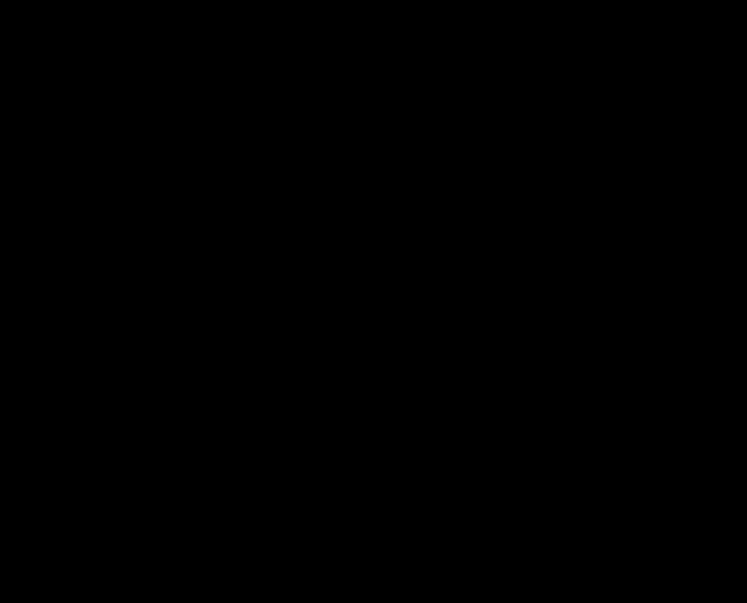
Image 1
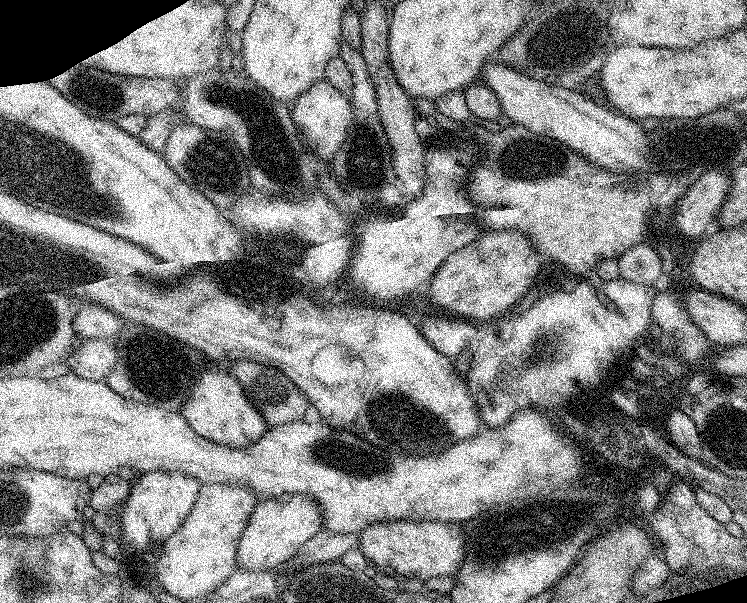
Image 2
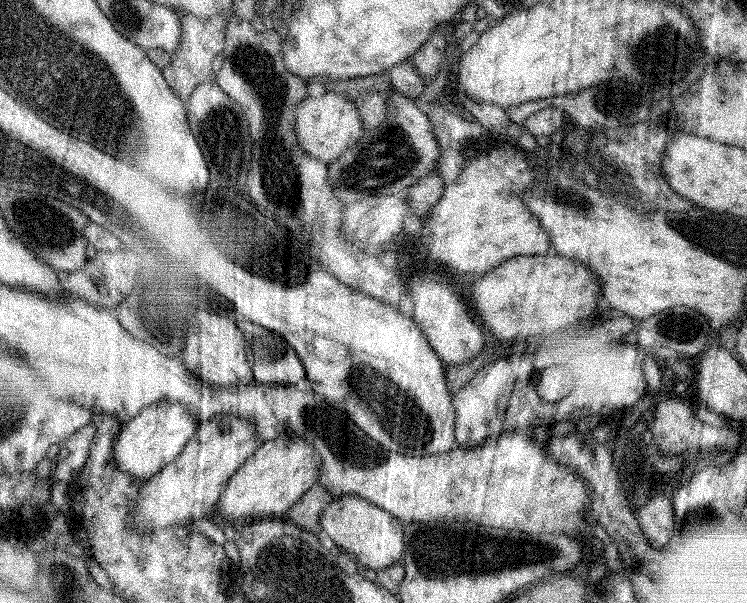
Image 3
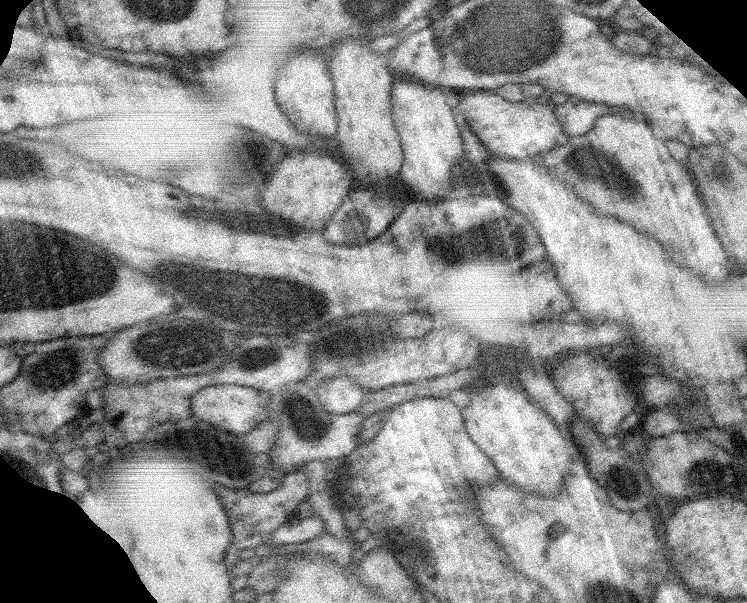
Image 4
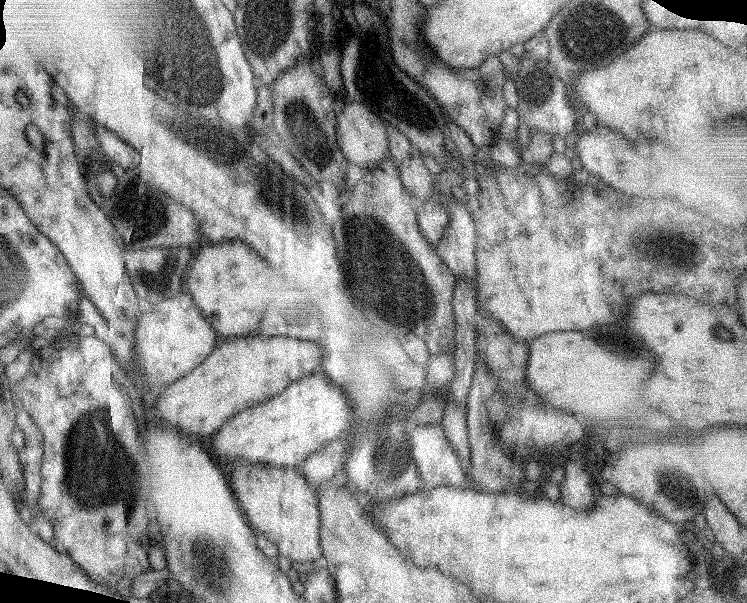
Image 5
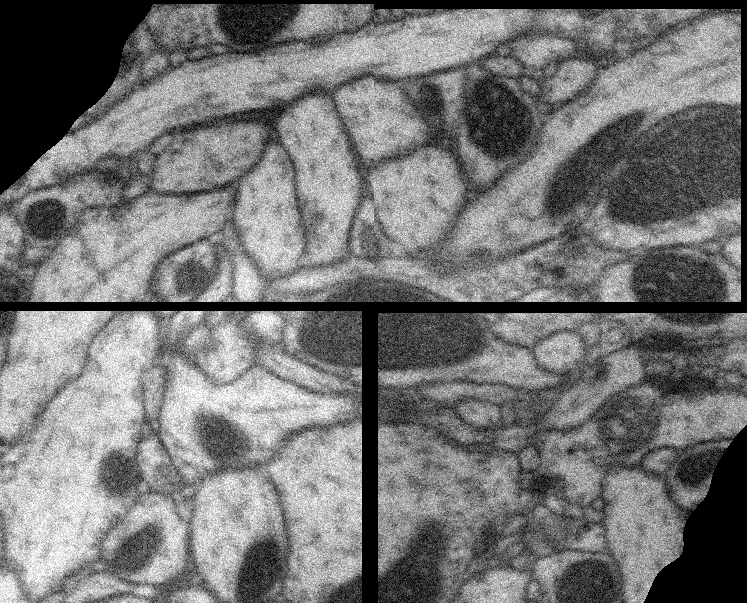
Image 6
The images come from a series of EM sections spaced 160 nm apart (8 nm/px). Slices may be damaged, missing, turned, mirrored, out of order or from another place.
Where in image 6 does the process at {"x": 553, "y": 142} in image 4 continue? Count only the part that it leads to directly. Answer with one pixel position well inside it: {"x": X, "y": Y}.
{"x": 197, "y": 160}

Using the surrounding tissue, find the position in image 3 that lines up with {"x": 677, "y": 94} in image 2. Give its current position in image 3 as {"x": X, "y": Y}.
{"x": 717, "y": 193}

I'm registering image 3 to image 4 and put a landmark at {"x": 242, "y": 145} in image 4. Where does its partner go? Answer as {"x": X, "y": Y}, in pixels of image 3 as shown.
{"x": 149, "y": 332}

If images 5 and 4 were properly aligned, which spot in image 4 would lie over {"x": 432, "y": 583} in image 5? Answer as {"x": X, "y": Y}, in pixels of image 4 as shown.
{"x": 635, "y": 228}

